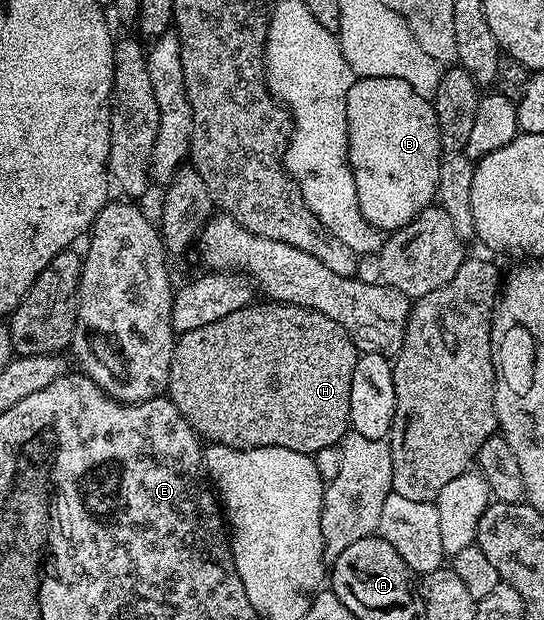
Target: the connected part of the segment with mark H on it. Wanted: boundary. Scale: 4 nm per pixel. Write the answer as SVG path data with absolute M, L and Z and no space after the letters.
M262 302L237 309L237 313L221 317L221 321L213 321L213 325L201 325L201 329L189 329L189 333L179 335L166 394L196 436L208 444L220 443L242 451L280 447L318 456L318 451L334 443L336 446L348 434L350 385L361 352L348 331L319 311L288 303Z

